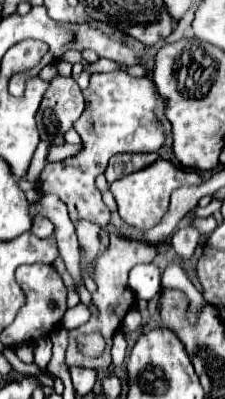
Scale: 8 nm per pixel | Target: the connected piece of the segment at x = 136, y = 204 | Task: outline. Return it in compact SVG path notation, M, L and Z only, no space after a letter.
M158 159L154 161L150 167L144 167L132 175L128 175L126 179L120 179L116 183L110 185L110 191L118 203L118 213L120 217L140 229L140 231L146 231L150 227L154 227L162 215L166 213L168 209L168 203L170 203L170 193L182 185L200 185L202 183L202 177L196 173L196 171L184 171L182 167L166 161L166 159Z

